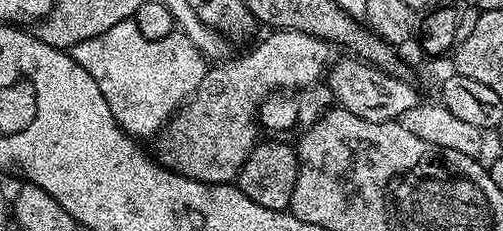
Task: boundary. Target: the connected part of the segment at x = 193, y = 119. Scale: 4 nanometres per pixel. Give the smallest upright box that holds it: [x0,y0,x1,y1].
[155,29,334,185]

